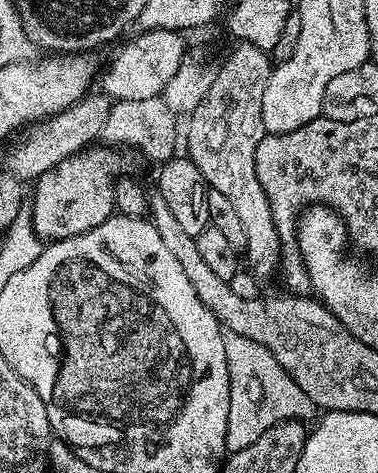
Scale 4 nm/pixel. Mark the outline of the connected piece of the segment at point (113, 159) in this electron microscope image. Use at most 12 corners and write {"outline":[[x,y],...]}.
{"outline":[[94,144],[33,183],[28,217],[47,243],[115,213],[117,149]]}

